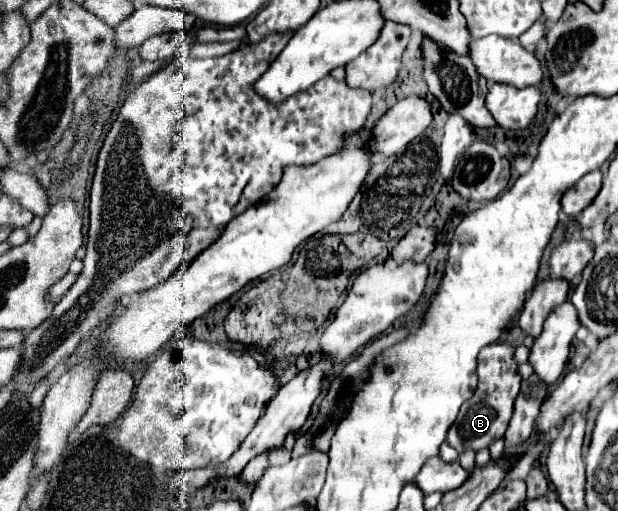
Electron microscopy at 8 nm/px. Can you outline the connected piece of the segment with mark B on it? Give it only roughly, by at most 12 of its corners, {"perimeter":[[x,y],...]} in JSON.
{"perimeter":[[515,347],[481,349],[479,385],[447,433],[459,453],[503,437],[521,385]]}

